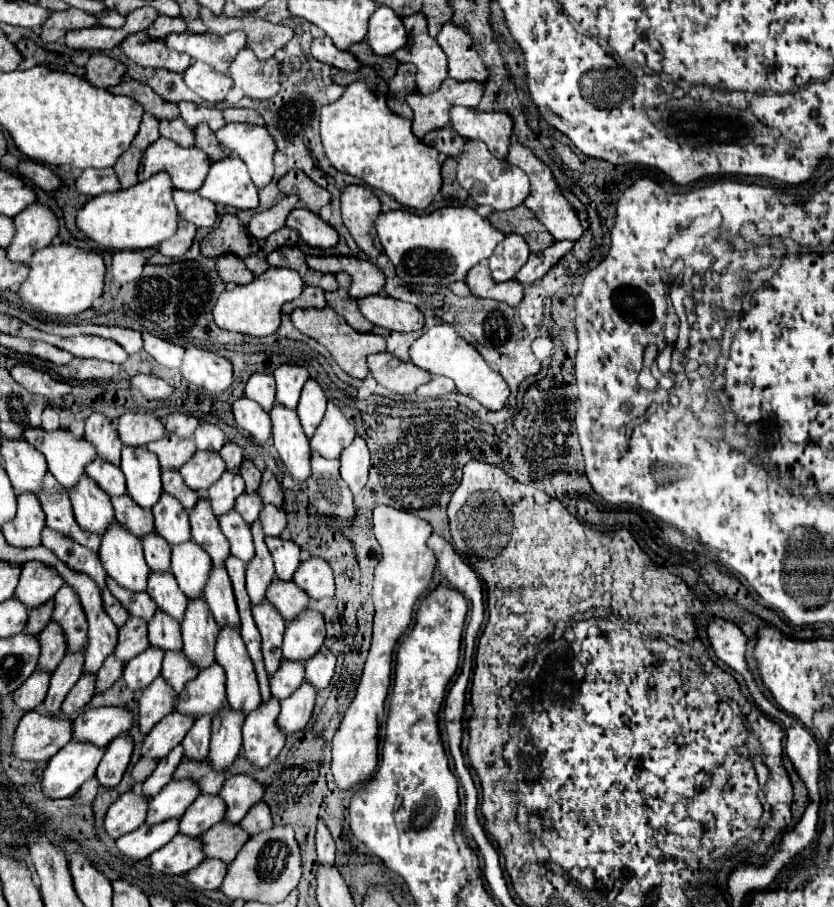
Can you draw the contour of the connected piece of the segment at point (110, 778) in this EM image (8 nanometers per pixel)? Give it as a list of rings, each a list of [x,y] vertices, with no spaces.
[[[120,736],[106,746],[106,754],[96,770],[96,778],[98,778],[100,786],[104,786],[104,788],[118,786],[118,782],[122,780],[122,776],[126,772],[128,762],[130,762],[132,748],[134,746],[132,746],[130,736]]]

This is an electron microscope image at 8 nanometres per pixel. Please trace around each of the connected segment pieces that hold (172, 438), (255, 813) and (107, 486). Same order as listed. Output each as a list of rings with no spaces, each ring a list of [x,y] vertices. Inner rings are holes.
[[[168,434],[162,440],[150,442],[146,448],[158,456],[162,468],[170,470],[178,470],[196,452],[194,440],[182,440],[176,434]]]
[[[256,802],[254,808],[244,816],[240,826],[244,826],[244,832],[250,832],[250,836],[254,836],[266,828],[272,828],[272,818],[270,818],[268,806],[264,802]]]
[[[94,458],[94,462],[88,464],[86,474],[96,480],[96,484],[108,494],[108,496],[122,496],[126,494],[126,480],[120,468],[102,462],[100,458]]]

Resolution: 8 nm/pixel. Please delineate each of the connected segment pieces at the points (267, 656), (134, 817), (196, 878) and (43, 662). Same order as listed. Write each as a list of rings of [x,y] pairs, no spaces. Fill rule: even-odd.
[[[262,602],[260,606],[252,606],[252,614],[256,620],[256,626],[262,634],[262,656],[268,676],[274,676],[276,670],[282,664],[282,636],[284,636],[284,620],[274,610],[270,602]]]
[[[126,792],[122,794],[106,812],[104,816],[104,830],[112,840],[118,840],[120,836],[132,832],[134,828],[144,824],[148,810],[148,798]]]
[[[204,860],[198,868],[186,874],[186,880],[192,884],[196,890],[218,890],[224,876],[226,876],[228,866],[222,860]]]
[[[50,622],[38,636],[40,642],[40,656],[38,656],[38,670],[40,672],[54,672],[56,666],[62,662],[62,656],[66,654],[66,642],[60,626],[56,622]]]

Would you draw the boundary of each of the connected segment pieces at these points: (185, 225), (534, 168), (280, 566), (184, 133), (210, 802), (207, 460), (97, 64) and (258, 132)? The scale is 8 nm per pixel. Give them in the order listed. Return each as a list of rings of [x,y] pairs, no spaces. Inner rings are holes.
[[[180,220],[176,234],[170,236],[168,240],[164,240],[164,242],[158,246],[158,252],[164,254],[164,256],[170,256],[170,258],[180,258],[180,256],[184,256],[184,254],[188,252],[188,248],[192,246],[194,234],[196,234],[196,226],[190,224],[190,222]]]
[[[512,144],[510,146],[510,152],[508,152],[506,162],[522,168],[526,172],[526,176],[530,178],[530,194],[528,194],[524,206],[528,206],[528,210],[534,212],[536,220],[540,220],[540,224],[544,224],[544,228],[550,232],[550,236],[556,242],[558,240],[578,240],[582,236],[580,220],[578,220],[574,208],[570,206],[570,202],[560,194],[550,168],[544,162],[540,162],[526,146],[520,146],[520,144]]]
[[[268,536],[266,544],[268,544],[268,550],[274,558],[278,580],[284,580],[284,582],[292,580],[292,576],[300,564],[300,560],[298,560],[300,548],[292,540],[280,540],[274,536]]]
[[[182,118],[162,120],[162,122],[160,122],[160,136],[168,138],[168,140],[174,140],[174,142],[176,142],[178,146],[182,146],[182,148],[192,148],[192,146],[194,146],[192,128],[188,128]]]
[[[200,794],[180,818],[180,834],[200,838],[210,826],[218,824],[222,818],[224,818],[224,802],[220,800],[220,796]]]
[[[196,452],[178,472],[188,488],[204,492],[224,474],[224,470],[224,460],[216,452]]]
[[[92,54],[84,64],[86,80],[96,88],[110,88],[116,86],[124,76],[124,66],[104,54]]]
[[[226,124],[224,128],[216,130],[218,142],[232,150],[250,172],[252,182],[256,188],[264,188],[270,184],[274,176],[274,140],[266,132],[264,126],[250,126],[250,124]]]

